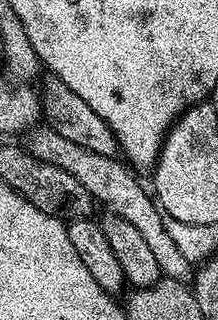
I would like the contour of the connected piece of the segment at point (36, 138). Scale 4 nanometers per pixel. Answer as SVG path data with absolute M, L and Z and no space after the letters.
M35 126L29 129L26 138L24 147L27 152L44 162L52 162L52 166L60 166L60 170L68 170L68 174L72 174L72 178L76 178L76 182L80 182L80 186L84 186L84 190L88 190L88 194L92 194L101 207L102 204L106 207L105 211L109 215L125 218L132 222L132 226L136 226L136 230L140 230L140 234L148 241L165 279L183 282L191 279L191 262L186 253L180 250L180 246L176 246L174 232L166 229L167 221L162 209L156 203L155 197L149 191L146 193L141 182L126 170L125 163L120 164L121 161L112 156L92 154L92 150L84 150L84 146L68 142L68 138L64 138L49 126Z

